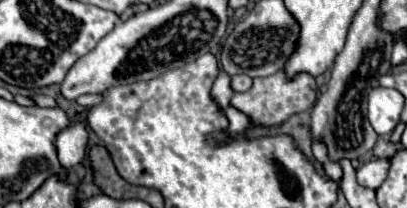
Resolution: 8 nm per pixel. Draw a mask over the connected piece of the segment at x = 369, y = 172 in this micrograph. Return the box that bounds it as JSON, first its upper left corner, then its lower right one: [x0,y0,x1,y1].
[357,157,391,189]

